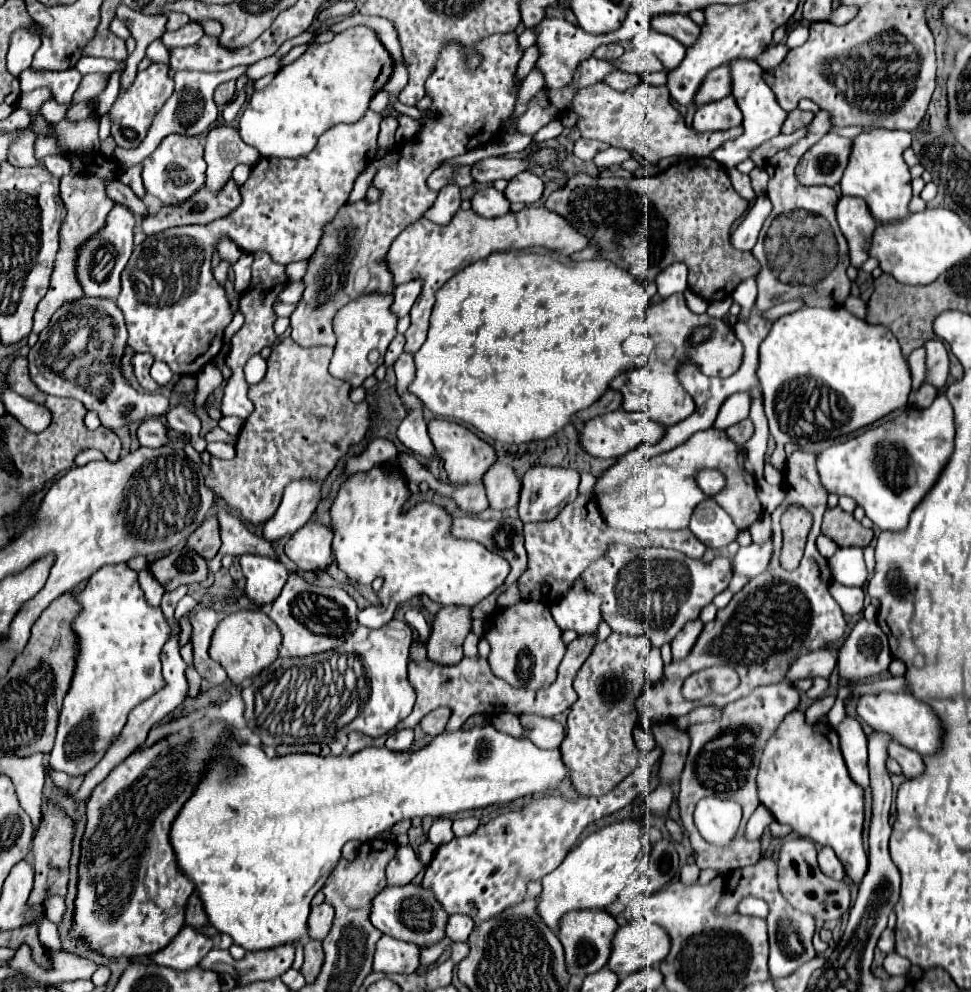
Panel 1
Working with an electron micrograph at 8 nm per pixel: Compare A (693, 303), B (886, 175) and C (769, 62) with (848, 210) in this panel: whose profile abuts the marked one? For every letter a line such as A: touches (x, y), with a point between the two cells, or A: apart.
A: apart
B: touches (865, 203)
C: apart

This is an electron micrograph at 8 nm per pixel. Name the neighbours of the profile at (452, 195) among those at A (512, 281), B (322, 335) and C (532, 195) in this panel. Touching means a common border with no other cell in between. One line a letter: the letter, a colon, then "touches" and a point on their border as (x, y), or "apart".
A: apart
B: touches (432, 205)
C: apart

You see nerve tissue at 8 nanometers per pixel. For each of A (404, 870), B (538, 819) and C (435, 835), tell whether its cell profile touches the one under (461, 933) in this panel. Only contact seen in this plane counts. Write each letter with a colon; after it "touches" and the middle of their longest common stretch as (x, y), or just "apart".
A: apart
B: touches (464, 915)
C: apart

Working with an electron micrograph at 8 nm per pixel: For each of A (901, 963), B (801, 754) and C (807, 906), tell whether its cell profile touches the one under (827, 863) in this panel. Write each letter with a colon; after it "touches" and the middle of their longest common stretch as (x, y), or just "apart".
A: apart
B: touches (837, 858)
C: touches (822, 871)

